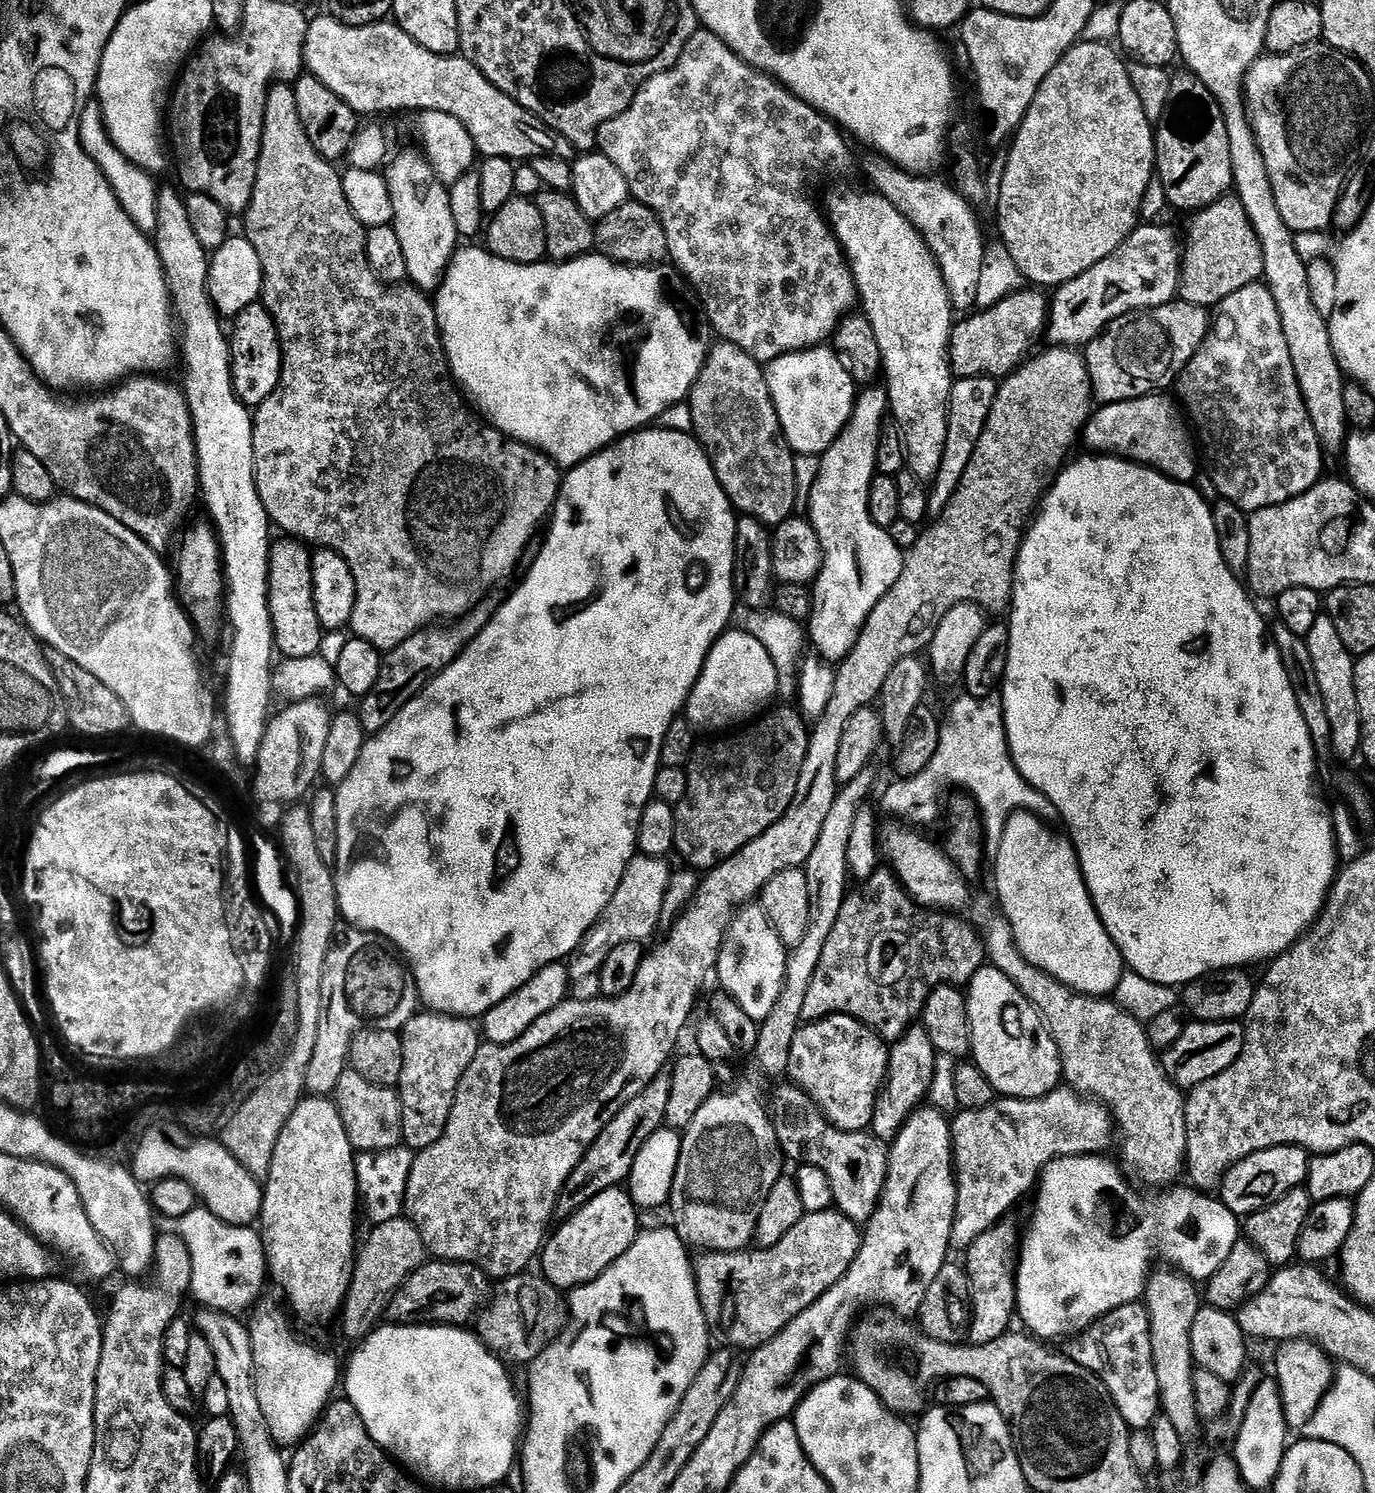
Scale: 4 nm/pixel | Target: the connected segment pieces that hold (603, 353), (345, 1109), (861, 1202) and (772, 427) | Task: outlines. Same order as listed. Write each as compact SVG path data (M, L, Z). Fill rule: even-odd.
M483 247L480 248L464 248L461 252L451 253L450 263L439 281L438 291L434 296L436 320L440 323L441 334L444 335L444 352L448 355L448 364L452 367L457 382L468 391L469 398L488 415L487 423L495 431L503 434L509 441L545 452L554 463L561 464L564 470L571 470L583 460L589 460L591 456L620 439L626 430L624 419L632 420L640 414L640 404L636 395L645 393L646 386L654 386L656 394L658 393L658 386L662 382L660 376L664 354L662 351L660 354L654 354L654 352L632 352L632 348L604 348L604 316L588 316L588 312L584 312L584 304L592 308L592 304L600 304L600 300L604 300L604 296L600 296L600 288L604 288L604 284L600 284L600 268L604 268L607 255L584 256L581 260L570 261L569 264L560 264L564 262L515 264L500 256L492 255Z
M346 1070L338 1078L334 1101L353 1149L361 1153L385 1152L401 1143L401 1106L394 1099L391 1087L372 1084L362 1074Z
M787 1083L776 1092L781 1116L778 1124L782 1129L779 1133L780 1148L804 1148L800 1152L801 1161L820 1168L827 1176L835 1207L842 1216L844 1211L846 1219L864 1226L874 1214L883 1194L888 1168L885 1145L867 1131L844 1132L841 1128L835 1128L801 1088L796 1087L795 1083Z
M727 342L716 343L720 344L714 345L712 349L710 347L707 349L698 370L697 381L694 382L690 393L690 401L692 400L692 424L696 427L694 429L695 435L698 437L701 445L710 453L712 467L716 469L716 482L728 496L728 501L731 502L733 509L745 517L755 517L764 526L769 526L769 524L776 524L775 526L783 525L793 515L792 503L796 500L796 460L792 457L794 455L793 449L786 443L780 431L780 419L768 389L768 378L765 369L762 367L761 361L755 360L750 354L743 352L736 344Z

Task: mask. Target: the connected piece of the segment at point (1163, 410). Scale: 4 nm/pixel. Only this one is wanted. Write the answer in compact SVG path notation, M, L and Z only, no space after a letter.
M1153 394L1141 396L1139 400L1123 400L1097 407L1097 412L1089 418L1084 428L1084 444L1092 451L1089 453L1123 458L1147 466L1177 482L1194 479L1196 468L1198 472L1194 444L1185 421L1178 415L1173 401L1169 400L1163 400L1160 394Z

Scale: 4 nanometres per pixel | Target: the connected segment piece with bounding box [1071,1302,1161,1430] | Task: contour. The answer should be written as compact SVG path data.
M1143 1303L1123 1304L1113 1312L1107 1312L1095 1324L1089 1324L1086 1331L1079 1337L1080 1344L1072 1348L1071 1355L1077 1364L1090 1371L1108 1388L1112 1402L1120 1412L1120 1417L1128 1424L1129 1429L1148 1428L1161 1407L1160 1387L1156 1367L1152 1365L1152 1337L1148 1334L1148 1309Z

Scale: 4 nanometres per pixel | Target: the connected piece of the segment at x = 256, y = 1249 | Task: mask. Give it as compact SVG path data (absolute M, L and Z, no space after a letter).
M197 1206L178 1222L178 1233L189 1250L192 1262L190 1292L207 1309L225 1312L228 1315L241 1315L259 1298L264 1280L267 1281L267 1256L264 1253L261 1237L251 1227L226 1224L204 1206Z

